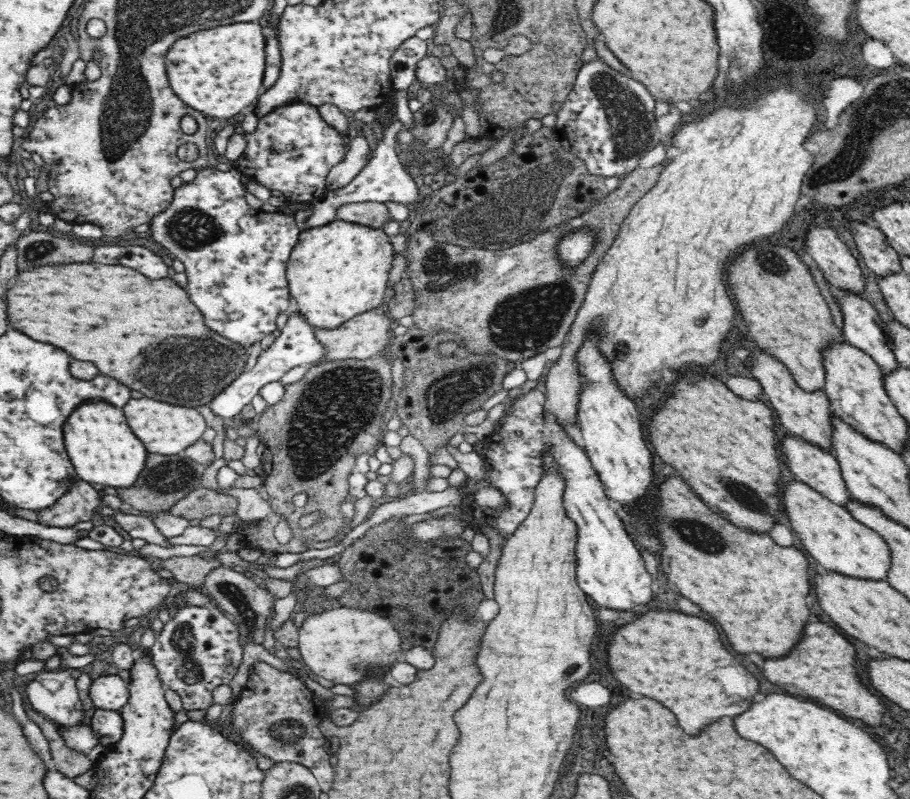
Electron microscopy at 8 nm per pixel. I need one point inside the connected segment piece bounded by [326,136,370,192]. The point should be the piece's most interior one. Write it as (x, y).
(356, 157)

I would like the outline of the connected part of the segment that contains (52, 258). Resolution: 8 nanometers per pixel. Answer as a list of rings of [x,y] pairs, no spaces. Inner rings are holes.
[[[48,229],[33,231],[21,236],[16,242],[18,269],[24,272],[44,264],[70,264],[70,262],[92,262],[94,246],[84,242],[62,238],[61,234]]]

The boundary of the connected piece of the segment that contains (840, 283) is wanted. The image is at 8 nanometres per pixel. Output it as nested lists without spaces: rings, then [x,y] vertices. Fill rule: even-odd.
[[[809,226],[806,234],[805,251],[812,256],[818,269],[824,273],[831,288],[852,291],[864,290],[864,276],[858,260],[852,255],[833,228]]]

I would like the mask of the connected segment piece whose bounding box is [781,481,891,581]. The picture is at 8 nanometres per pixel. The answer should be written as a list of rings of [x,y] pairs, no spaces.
[[[786,482],[781,489],[781,498],[794,532],[822,568],[856,578],[887,580],[891,554],[878,532],[858,522],[842,505],[827,499],[808,484]]]

